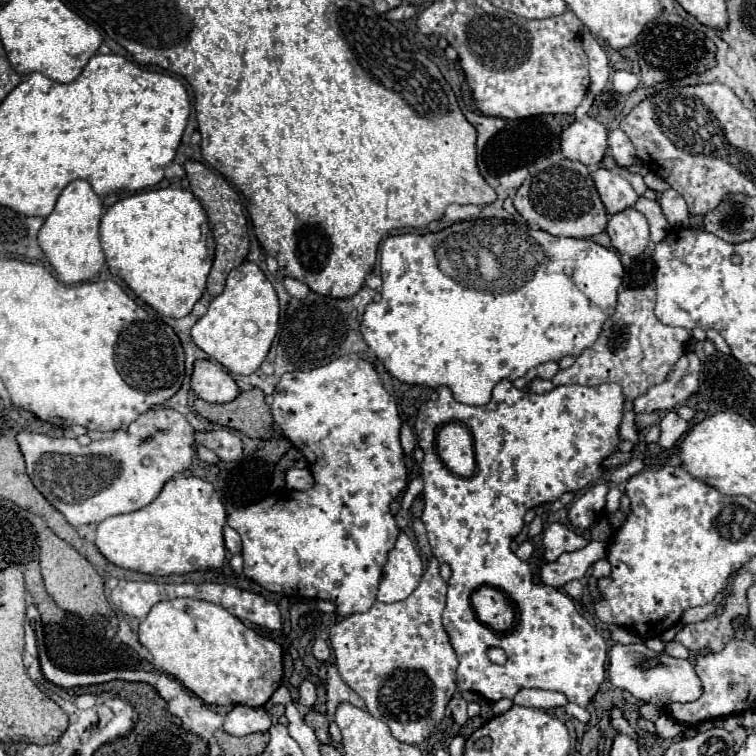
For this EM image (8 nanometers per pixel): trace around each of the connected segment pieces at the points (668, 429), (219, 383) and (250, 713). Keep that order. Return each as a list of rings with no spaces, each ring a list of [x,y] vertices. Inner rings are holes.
[[[669,411],[661,421],[659,421],[659,427],[661,427],[661,437],[659,437],[659,445],[663,449],[669,449],[675,445],[675,441],[687,431],[687,421],[683,421],[675,411]]]
[[[209,359],[195,361],[191,389],[197,393],[197,397],[209,403],[227,403],[239,395],[239,389],[227,369],[217,363],[213,365],[213,361]]]
[[[237,705],[233,711],[225,715],[223,729],[235,737],[243,737],[257,731],[267,731],[271,727],[271,719],[263,707],[247,707]]]

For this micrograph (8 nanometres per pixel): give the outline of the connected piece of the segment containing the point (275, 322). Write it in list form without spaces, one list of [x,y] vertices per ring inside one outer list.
[[[243,261],[237,269],[227,275],[225,291],[217,295],[207,313],[191,327],[191,339],[209,357],[219,361],[235,375],[251,375],[259,369],[269,353],[269,347],[279,329],[279,299],[263,275],[263,271],[251,263]]]

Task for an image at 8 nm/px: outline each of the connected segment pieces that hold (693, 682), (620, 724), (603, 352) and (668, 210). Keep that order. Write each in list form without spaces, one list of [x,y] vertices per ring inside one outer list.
[[[633,643],[633,645],[613,645],[609,651],[609,681],[629,691],[633,697],[655,703],[659,707],[679,701],[695,701],[701,695],[701,681],[693,669],[693,663],[689,659],[675,659],[665,653],[651,651],[645,643]]]
[[[613,707],[613,709],[611,709],[611,713],[609,713],[609,725],[611,725],[613,729],[617,729],[619,733],[629,735],[629,737],[633,737],[635,741],[639,741],[639,733],[637,733],[637,729],[629,725],[629,721],[623,717],[623,713],[621,713],[619,707]]]
[[[625,289],[619,293],[615,313],[605,321],[603,333],[593,347],[585,349],[569,369],[559,371],[551,383],[559,385],[601,385],[601,383],[619,383],[627,401],[647,393],[649,387],[663,383],[673,365],[683,357],[685,345],[691,339],[691,331],[663,325],[655,313],[655,289]]]
[[[673,189],[663,191],[659,195],[657,203],[661,205],[663,215],[665,215],[665,219],[669,221],[671,227],[689,227],[687,203],[685,203],[685,199],[677,191],[673,191]]]

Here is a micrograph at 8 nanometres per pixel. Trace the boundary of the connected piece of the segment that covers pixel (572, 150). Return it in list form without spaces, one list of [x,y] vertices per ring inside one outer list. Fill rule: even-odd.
[[[589,115],[579,121],[575,119],[561,133],[559,153],[571,161],[581,161],[583,165],[595,169],[607,151],[607,133],[609,129]]]

